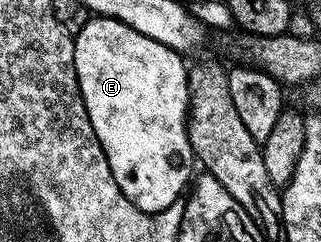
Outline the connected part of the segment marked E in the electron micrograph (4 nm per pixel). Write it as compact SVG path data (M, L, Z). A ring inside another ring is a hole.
M109 16L90 18L87 26L83 26L83 30L79 30L75 37L73 49L75 74L87 118L91 118L95 138L99 138L119 190L123 190L125 197L139 210L150 214L167 210L171 202L182 199L195 169L187 127L189 73L187 64L181 61L184 60L182 53L139 34L139 30L131 30L131 26L112 20Z

